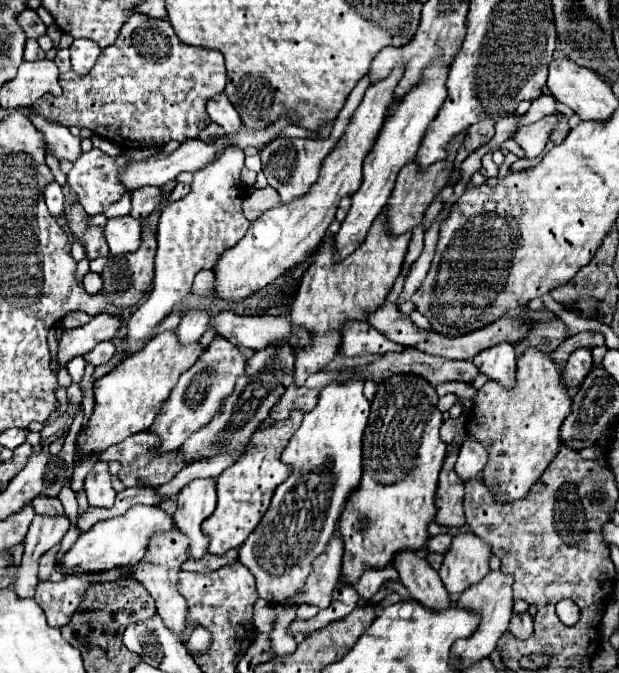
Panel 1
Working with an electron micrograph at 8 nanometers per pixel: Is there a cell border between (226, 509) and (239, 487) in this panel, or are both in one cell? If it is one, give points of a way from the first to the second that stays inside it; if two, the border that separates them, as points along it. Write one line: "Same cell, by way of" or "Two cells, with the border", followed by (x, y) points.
Same cell, by way of (223, 488)

